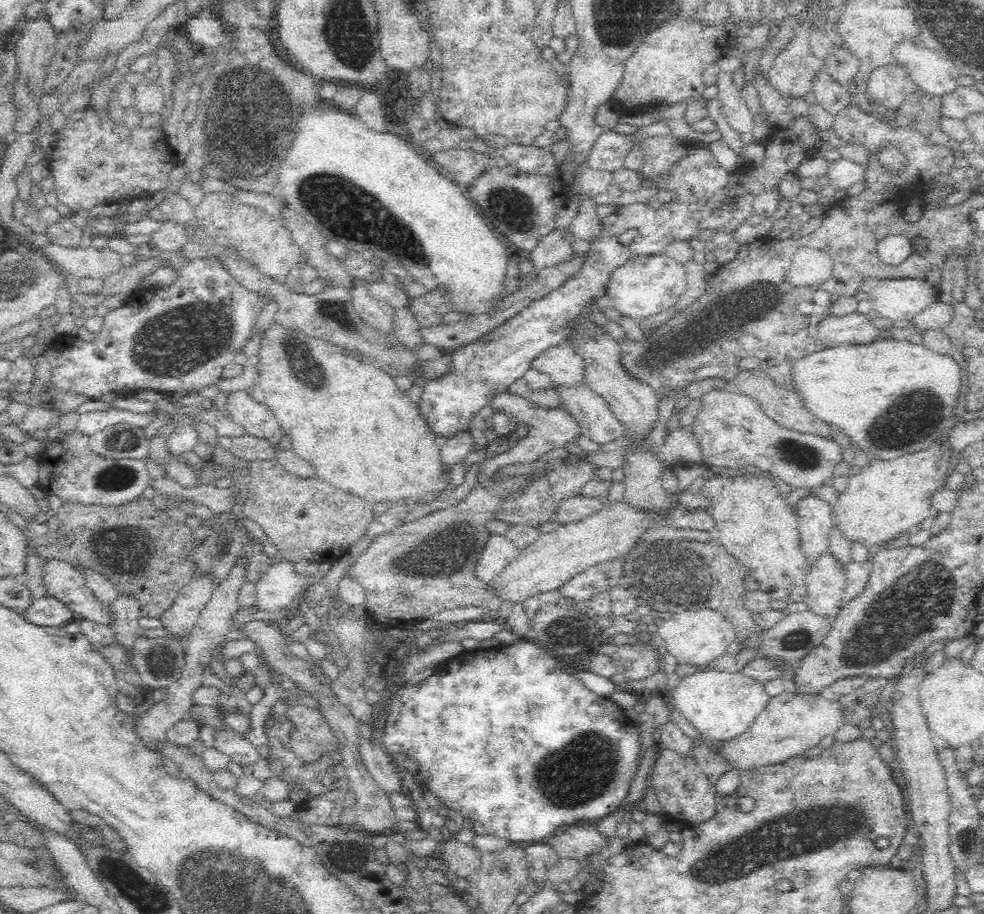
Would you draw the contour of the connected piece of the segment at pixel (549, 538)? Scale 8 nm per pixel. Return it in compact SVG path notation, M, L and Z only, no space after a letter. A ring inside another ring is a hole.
M624 502L612 503L584 520L561 524L549 533L541 533L533 544L530 542L530 546L514 554L490 582L484 582L484 589L512 606L522 605L526 598L536 595L554 596L561 586L586 568L624 554L648 526L648 514Z

